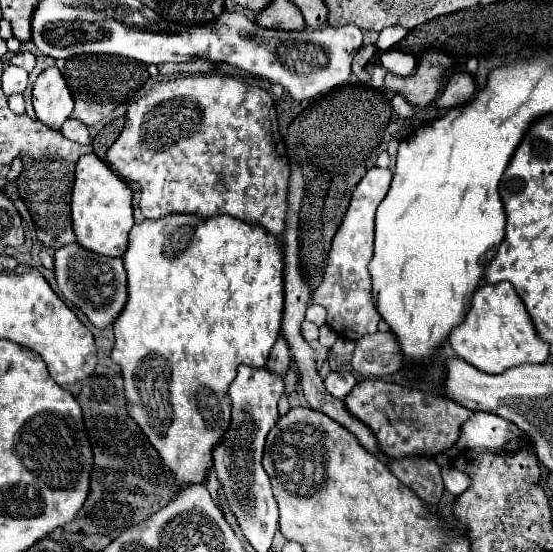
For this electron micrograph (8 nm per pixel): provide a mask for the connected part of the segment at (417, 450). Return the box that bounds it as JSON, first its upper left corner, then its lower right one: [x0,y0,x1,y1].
[344,379,472,457]

